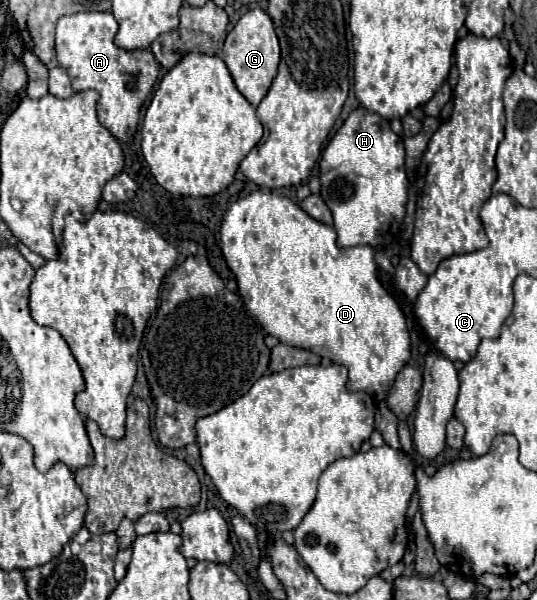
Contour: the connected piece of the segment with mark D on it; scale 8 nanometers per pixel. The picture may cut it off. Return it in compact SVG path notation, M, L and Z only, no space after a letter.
M262 190L226 208L220 224L220 242L226 264L236 276L238 294L248 312L270 336L276 336L282 344L312 350L322 358L330 358L334 364L346 366L350 370L350 390L362 390L374 394L376 400L384 400L394 376L410 358L410 334L400 306L376 276L372 246L340 248L332 226L314 220L290 198Z

